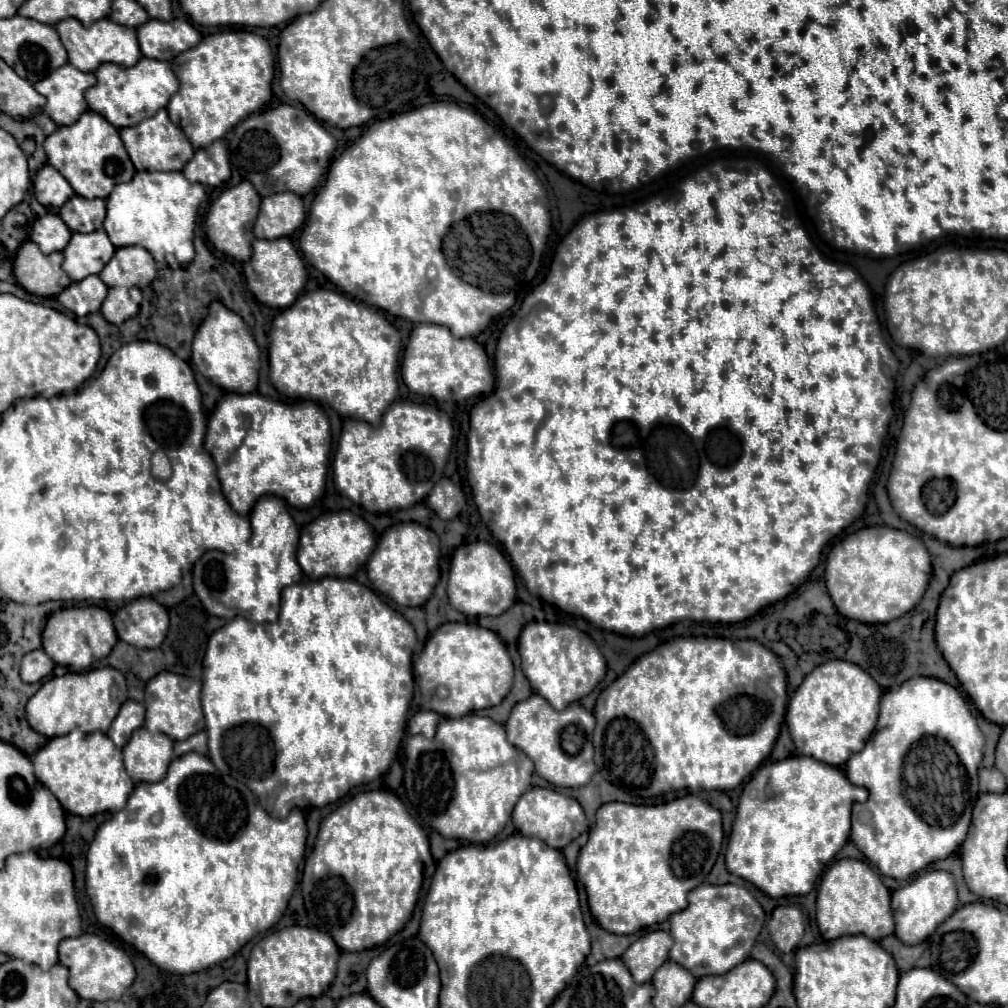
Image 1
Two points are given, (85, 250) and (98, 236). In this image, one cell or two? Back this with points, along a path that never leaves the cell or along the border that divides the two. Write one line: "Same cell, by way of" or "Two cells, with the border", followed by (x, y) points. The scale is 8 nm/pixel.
Same cell, by way of (83, 244)

